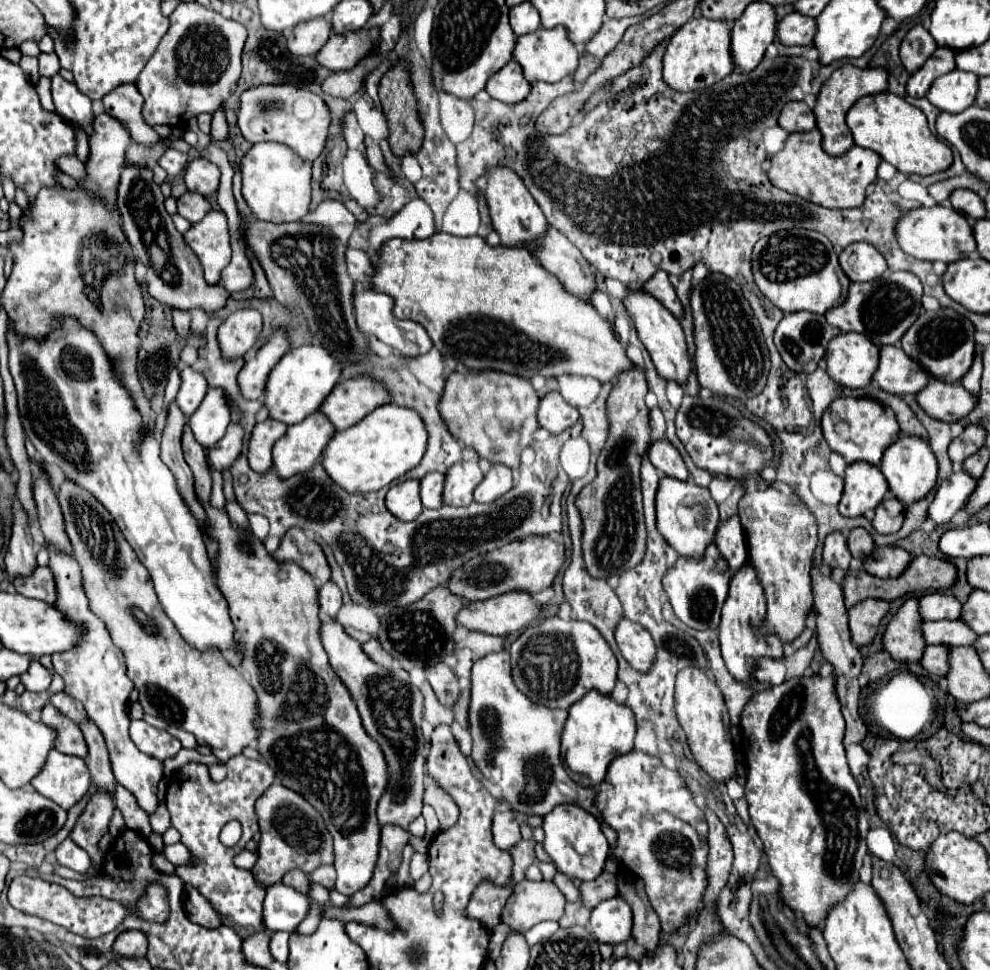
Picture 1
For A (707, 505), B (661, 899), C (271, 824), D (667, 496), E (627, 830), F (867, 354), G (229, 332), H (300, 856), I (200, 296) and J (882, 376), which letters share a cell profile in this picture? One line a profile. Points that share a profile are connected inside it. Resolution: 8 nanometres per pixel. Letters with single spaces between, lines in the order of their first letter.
A D
B E
C H
F
G
I
J

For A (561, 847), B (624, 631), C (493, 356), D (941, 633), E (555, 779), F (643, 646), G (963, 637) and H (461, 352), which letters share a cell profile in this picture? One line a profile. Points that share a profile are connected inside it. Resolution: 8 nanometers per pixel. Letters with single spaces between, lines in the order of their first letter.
A
B F
C H
D G
E

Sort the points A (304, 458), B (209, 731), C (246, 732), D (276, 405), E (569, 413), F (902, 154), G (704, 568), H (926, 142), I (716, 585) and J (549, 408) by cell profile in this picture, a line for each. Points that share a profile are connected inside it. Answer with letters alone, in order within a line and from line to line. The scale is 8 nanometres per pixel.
A
B C
D
E J
F H
G I

